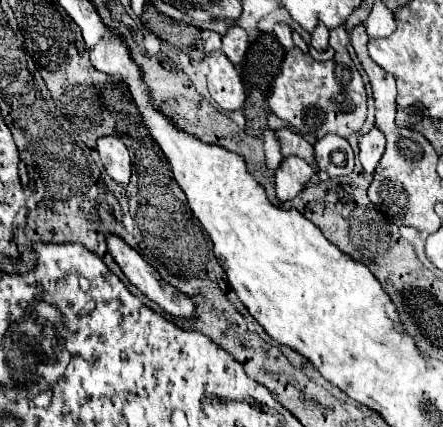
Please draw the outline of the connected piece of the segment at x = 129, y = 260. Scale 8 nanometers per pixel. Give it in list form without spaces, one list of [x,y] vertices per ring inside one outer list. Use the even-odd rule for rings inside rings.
[[[105,234],[105,242],[107,242],[107,250],[111,252],[113,260],[119,264],[121,272],[147,298],[157,302],[165,312],[169,312],[175,318],[177,314],[193,316],[195,308],[191,308],[191,300],[187,300],[187,296],[183,296],[181,292],[175,292],[175,288],[171,288],[171,284],[167,284],[159,276],[159,272],[153,266],[149,266],[121,236]]]

